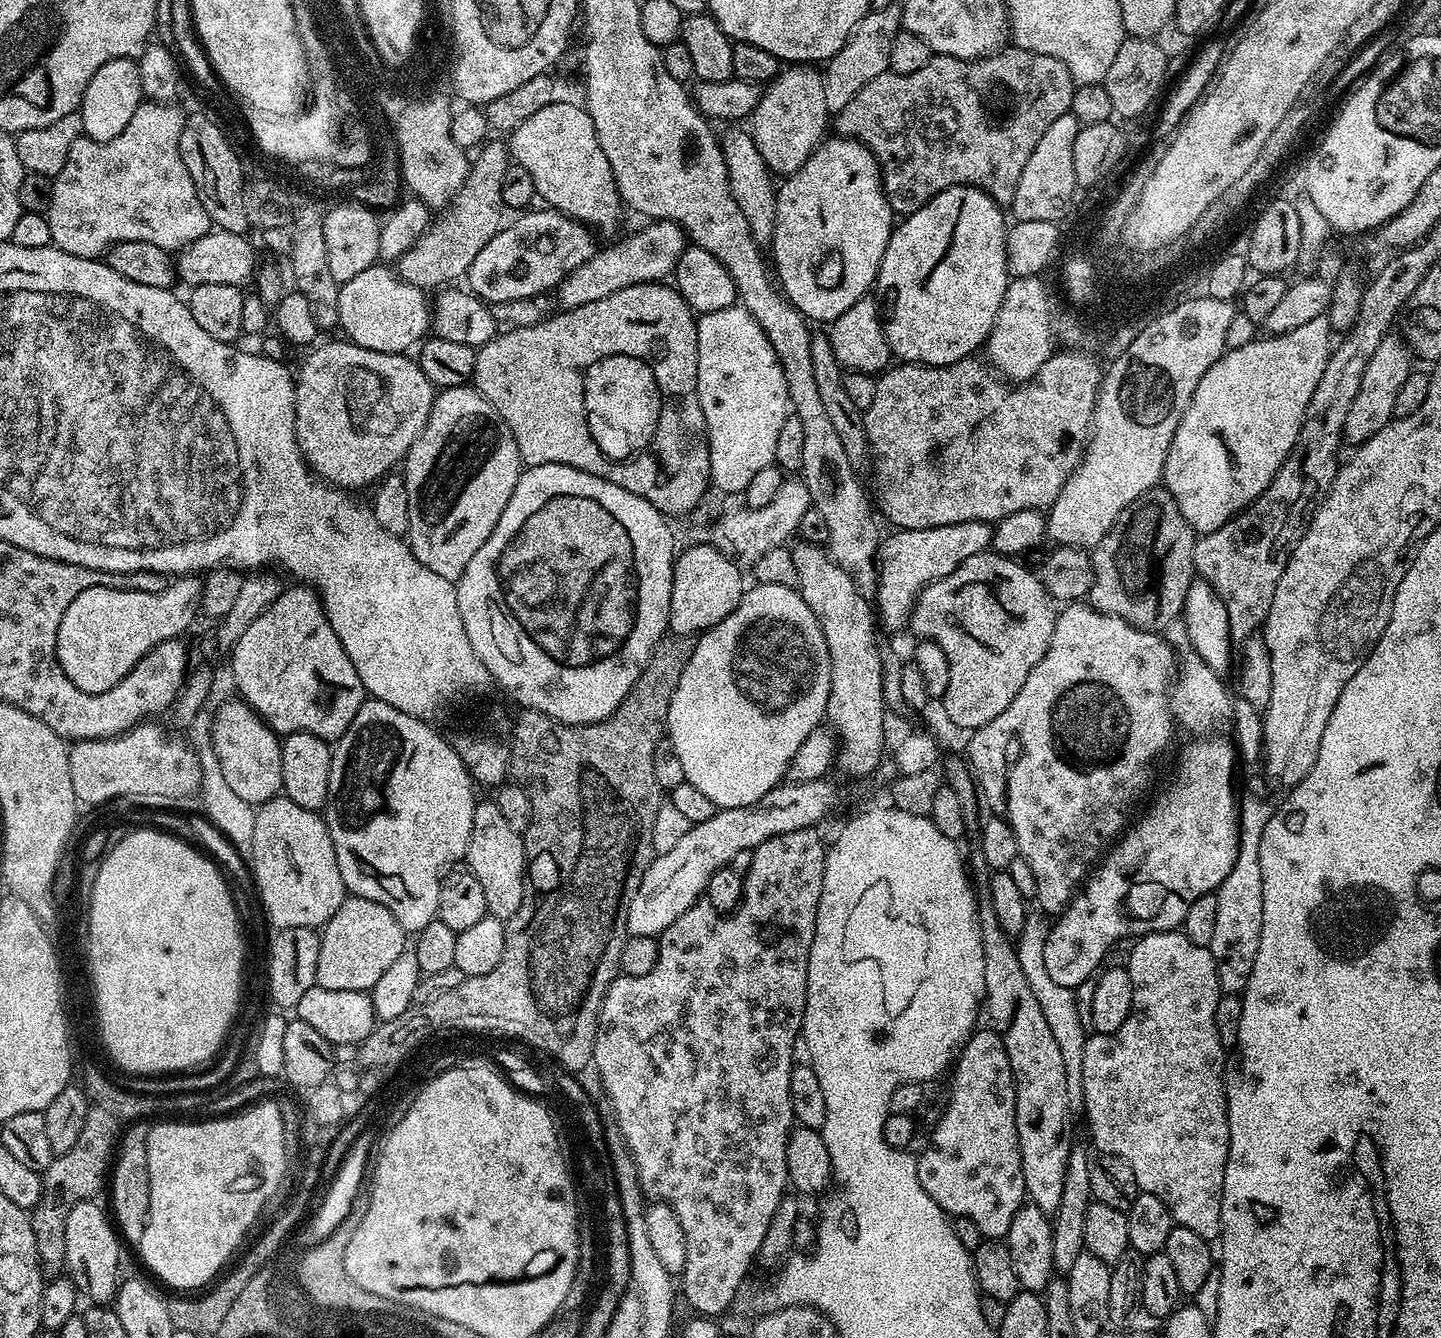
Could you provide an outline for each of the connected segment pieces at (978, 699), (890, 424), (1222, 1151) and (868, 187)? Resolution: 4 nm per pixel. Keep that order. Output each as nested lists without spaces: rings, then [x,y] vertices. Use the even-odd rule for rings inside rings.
[[[995,550],[966,558],[966,562],[958,565],[953,572],[923,588],[912,608],[910,629],[916,635],[914,637],[933,640],[946,654],[950,682],[942,697],[942,704],[949,722],[960,728],[975,730],[1002,714],[1010,702],[1014,702],[1018,690],[1022,690],[1026,678],[1030,678],[1030,670],[1038,666],[1050,646],[1057,609],[1052,609],[1053,601],[1037,573],[1032,568],[1023,568],[1019,562],[1019,559],[1000,555]]]
[[[1054,354],[1054,355],[1053,355],[1053,356],[1052,356],[1052,357],[1050,357],[1050,359],[1049,359],[1049,360],[1048,360],[1048,368],[1040,368],[1040,370],[1039,370],[1039,372],[1038,372],[1038,373],[1037,373],[1037,374],[1036,374],[1036,375],[1035,375],[1035,376],[1034,376],[1034,377],[1033,377],[1033,379],[1031,379],[1031,380],[1028,380],[1028,381],[1023,381],[1023,382],[1022,382],[1022,383],[1019,383],[1019,384],[1018,384],[1018,385],[1017,385],[1017,386],[1015,386],[1015,385],[1012,385],[1012,384],[1009,384],[1009,383],[1006,383],[1006,382],[1005,382],[1005,381],[1004,381],[1004,380],[1003,380],[1003,379],[1001,379],[1001,377],[1000,377],[1000,376],[999,376],[999,375],[997,375],[997,373],[996,373],[996,372],[995,372],[995,371],[993,371],[993,369],[992,369],[992,368],[991,368],[991,367],[989,367],[989,365],[988,365],[988,364],[987,364],[987,363],[985,363],[985,361],[984,361],[984,360],[983,360],[983,359],[981,359],[981,360],[982,360],[982,361],[980,361],[980,360],[976,360],[976,359],[977,359],[977,357],[976,357],[976,356],[975,356],[975,355],[970,355],[970,356],[968,356],[968,357],[967,357],[967,358],[965,358],[965,359],[964,359],[964,360],[959,360],[959,361],[958,361],[958,362],[954,362],[954,363],[953,363],[953,364],[943,364],[943,365],[942,365],[942,366],[938,366],[938,367],[937,367],[937,368],[929,368],[929,367],[928,367],[928,365],[926,365],[926,364],[909,364],[909,363],[907,363],[907,362],[900,362],[900,363],[897,363],[897,364],[896,364],[896,365],[895,365],[895,366],[896,366],[896,367],[897,367],[897,368],[895,368],[895,366],[892,366],[892,367],[889,367],[889,368],[888,368],[888,369],[887,369],[887,371],[885,371],[885,372],[884,372],[884,373],[883,373],[883,375],[881,375],[881,376],[880,376],[880,377],[879,377],[879,379],[877,379],[877,382],[876,382],[876,389],[875,389],[875,390],[874,390],[874,402],[870,402],[870,406],[869,406],[869,407],[868,407],[868,408],[867,408],[867,409],[866,409],[866,410],[865,410],[865,411],[864,411],[864,412],[863,412],[863,414],[864,414],[864,425],[865,425],[865,426],[866,426],[866,434],[867,434],[867,435],[868,435],[868,447],[869,447],[869,449],[870,449],[870,472],[873,472],[873,474],[874,474],[874,475],[876,475],[876,498],[875,498],[875,494],[874,494],[874,500],[875,500],[875,503],[876,503],[876,504],[877,504],[877,505],[878,505],[878,508],[879,508],[879,504],[878,504],[878,503],[880,503],[880,508],[881,508],[881,510],[882,510],[882,511],[884,511],[884,516],[885,516],[885,518],[886,518],[886,519],[888,519],[888,520],[889,520],[889,522],[890,522],[890,523],[892,523],[892,524],[896,524],[896,525],[892,525],[892,526],[895,526],[895,527],[896,527],[896,528],[897,528],[897,529],[900,529],[900,530],[906,530],[906,529],[930,529],[930,528],[933,528],[933,527],[934,527],[934,526],[950,526],[950,525],[951,525],[951,524],[957,524],[957,523],[958,523],[958,522],[970,522],[970,521],[971,521],[971,520],[980,520],[980,521],[982,521],[982,522],[984,522],[984,523],[991,523],[991,524],[994,524],[994,523],[996,523],[996,522],[998,522],[998,521],[999,521],[999,520],[1001,520],[1001,519],[1003,519],[1003,518],[1004,518],[1004,517],[1008,517],[1008,515],[1010,515],[1010,514],[1012,514],[1012,513],[1016,513],[1016,512],[1018,512],[1018,511],[1022,511],[1022,510],[1024,510],[1024,509],[1039,509],[1039,508],[1040,508],[1040,507],[1043,507],[1043,505],[1042,505],[1042,504],[1044,504],[1044,506],[1051,506],[1051,505],[1052,505],[1052,504],[1053,504],[1053,503],[1055,503],[1055,501],[1056,501],[1056,500],[1057,500],[1057,496],[1058,496],[1058,494],[1060,494],[1060,493],[1061,493],[1061,490],[1062,490],[1062,486],[1064,486],[1064,485],[1065,485],[1065,483],[1066,483],[1066,482],[1067,482],[1067,481],[1068,481],[1068,480],[1069,480],[1069,476],[1070,476],[1070,474],[1072,474],[1072,473],[1073,473],[1073,471],[1074,471],[1074,470],[1075,470],[1075,468],[1076,468],[1076,467],[1077,467],[1077,465],[1079,465],[1079,464],[1080,464],[1080,459],[1081,459],[1081,457],[1082,457],[1082,456],[1083,456],[1083,454],[1084,454],[1084,450],[1085,450],[1085,448],[1086,448],[1086,447],[1087,447],[1087,442],[1088,442],[1088,440],[1089,440],[1089,438],[1090,438],[1090,431],[1091,431],[1091,425],[1092,425],[1092,416],[1093,416],[1093,410],[1094,410],[1094,408],[1095,408],[1095,407],[1096,407],[1096,398],[1097,398],[1097,394],[1098,394],[1098,392],[1099,392],[1099,387],[1098,387],[1098,386],[1097,386],[1097,385],[1096,385],[1096,366],[1095,366],[1095,364],[1092,364],[1092,362],[1091,362],[1091,360],[1088,360],[1088,358],[1087,358],[1087,357],[1083,357],[1083,356],[1062,356],[1062,357],[1059,357],[1059,356],[1057,356],[1057,355],[1055,355],[1055,354]]]
[[[1183,931],[1152,932],[1149,936],[1139,937],[1136,944],[1126,956],[1126,967],[1130,974],[1130,982],[1134,986],[1132,1007],[1136,1009],[1131,1016],[1113,1032],[1096,1032],[1084,1041],[1082,1050],[1082,1090],[1084,1091],[1084,1116],[1088,1120],[1088,1132],[1092,1135],[1091,1147],[1097,1153],[1106,1156],[1117,1156],[1134,1170],[1134,1178],[1141,1192],[1154,1194],[1154,1198],[1162,1198],[1170,1210],[1173,1221],[1186,1230],[1194,1230],[1203,1240],[1215,1241],[1220,1234],[1222,1222],[1222,1194],[1226,1178],[1226,1162],[1230,1146],[1230,1126],[1228,1125],[1228,1098],[1226,1095],[1226,1075],[1224,1076],[1224,1054],[1226,1048],[1219,1041],[1218,1026],[1215,1025],[1215,1010],[1222,995],[1216,959],[1212,956],[1211,947],[1203,948],[1184,935]]]
[[[825,139],[806,163],[787,177],[784,185],[779,185],[776,193],[776,229],[770,241],[770,260],[776,263],[774,272],[787,301],[812,322],[834,321],[854,302],[869,295],[894,227],[894,213],[884,195],[880,165],[871,150],[858,140],[835,139]]]

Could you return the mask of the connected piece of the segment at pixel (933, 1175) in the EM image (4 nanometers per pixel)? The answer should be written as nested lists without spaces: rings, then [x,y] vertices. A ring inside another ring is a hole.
[[[995,1030],[980,1031],[973,1031],[955,1057],[956,1070],[952,1074],[952,1093],[948,1096],[948,1105],[924,1153],[916,1156],[916,1165],[922,1190],[934,1198],[936,1205],[945,1214],[952,1218],[966,1218],[978,1226],[981,1237],[998,1240],[1007,1237],[1010,1222],[1014,1222],[1014,1214],[1018,1214],[1025,1203],[1026,1193],[1016,1133],[1016,1086],[1012,1082],[1012,1067],[1004,1044],[1000,1041],[1000,1033]]]

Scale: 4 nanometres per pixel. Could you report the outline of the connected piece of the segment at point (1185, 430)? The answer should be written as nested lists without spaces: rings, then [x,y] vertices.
[[[1322,315],[1298,326],[1298,330],[1281,336],[1265,335],[1246,346],[1227,349],[1202,376],[1182,422],[1178,422],[1174,442],[1170,442],[1162,477],[1163,487],[1176,499],[1178,510],[1182,510],[1193,532],[1218,530],[1258,500],[1263,488],[1275,478],[1277,467],[1290,454],[1292,441],[1298,438],[1300,421],[1306,416],[1306,406],[1310,406],[1318,378],[1322,378],[1322,370],[1326,370],[1334,344],[1332,336],[1332,323],[1327,315]]]

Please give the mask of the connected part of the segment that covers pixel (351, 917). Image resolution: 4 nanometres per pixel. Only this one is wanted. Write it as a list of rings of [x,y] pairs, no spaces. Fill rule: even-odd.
[[[345,895],[342,906],[334,910],[332,917],[325,922],[320,932],[320,949],[318,950],[318,970],[316,982],[326,990],[358,990],[368,992],[386,974],[386,969],[398,959],[398,954],[406,950],[406,933],[398,918],[386,906],[378,902],[370,902],[370,898]]]

